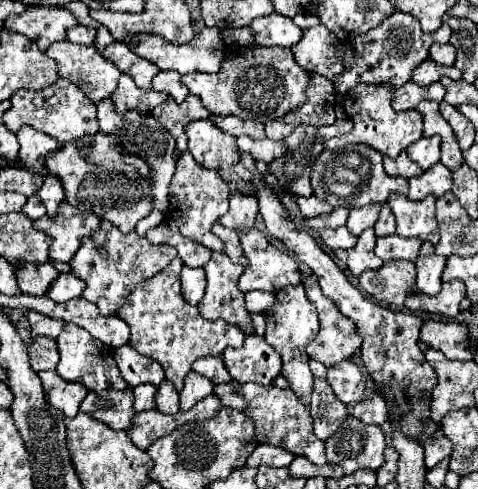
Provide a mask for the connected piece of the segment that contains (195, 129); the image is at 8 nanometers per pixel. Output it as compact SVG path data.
M196 120L186 124L188 150L194 160L210 170L218 170L220 164L238 164L240 152L236 138L220 132L210 120Z

